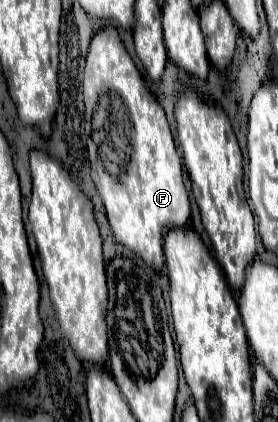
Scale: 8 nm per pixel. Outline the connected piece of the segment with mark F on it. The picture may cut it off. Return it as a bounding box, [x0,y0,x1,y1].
[82,26,190,270]

